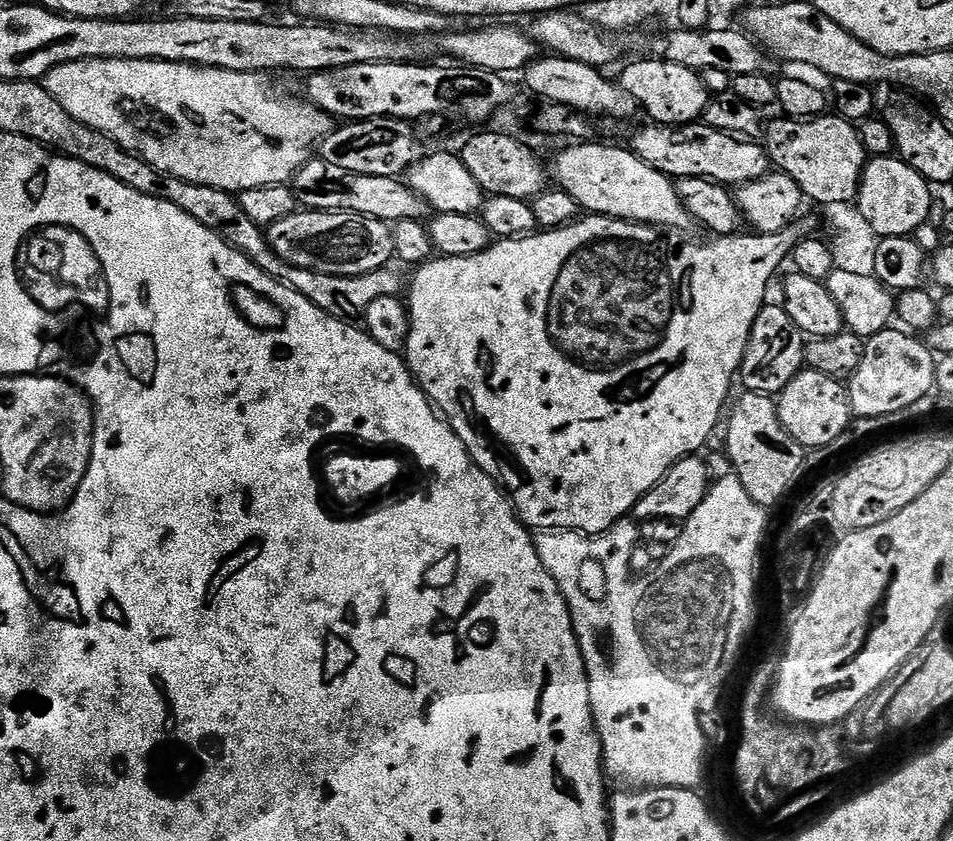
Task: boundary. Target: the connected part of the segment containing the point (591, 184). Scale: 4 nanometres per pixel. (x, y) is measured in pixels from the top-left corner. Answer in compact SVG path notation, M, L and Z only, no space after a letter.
M576 142L568 148L565 152L560 152L556 156L556 176L554 172L554 180L559 187L568 192L576 200L576 203L580 205L581 209L585 213L595 214L598 216L613 216L615 220L631 220L633 224L650 224L654 228L661 230L669 230L668 228L684 228L687 224L690 224L690 217L688 212L682 206L678 194L676 193L675 183L669 177L663 176L658 170L654 170L654 166L650 166L646 162L642 162L642 158L638 158L635 152L624 148L607 148L604 144L596 144L597 142Z

